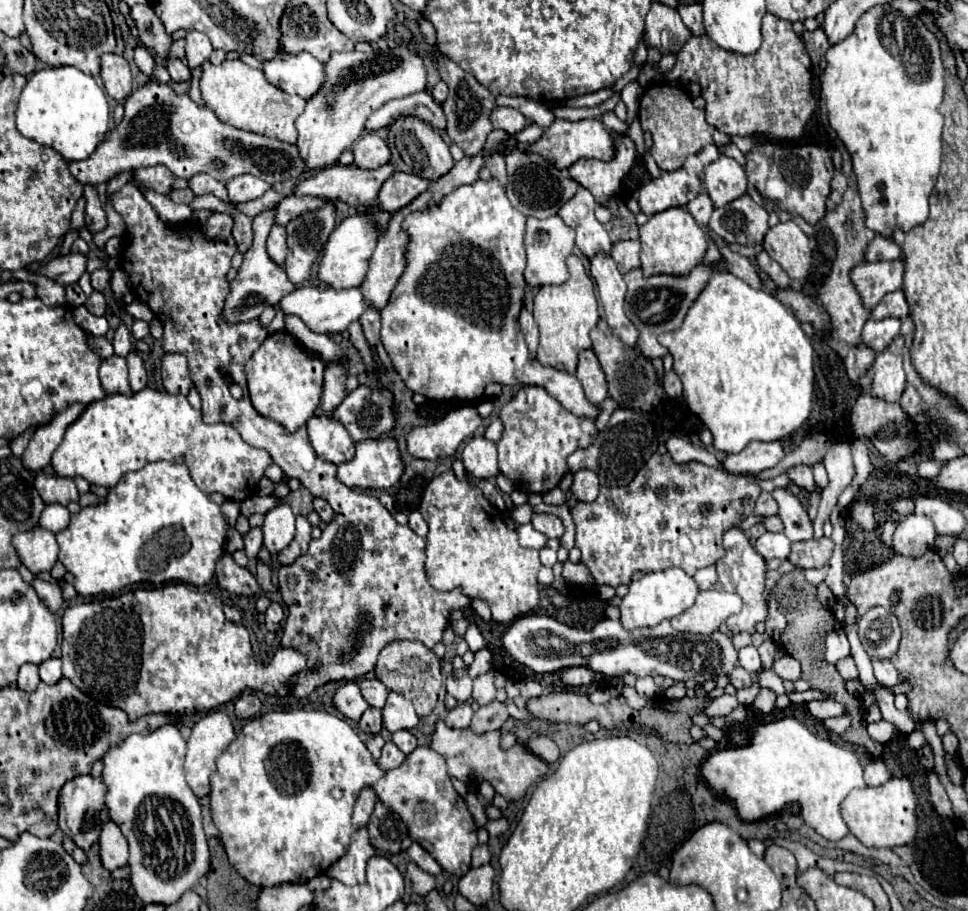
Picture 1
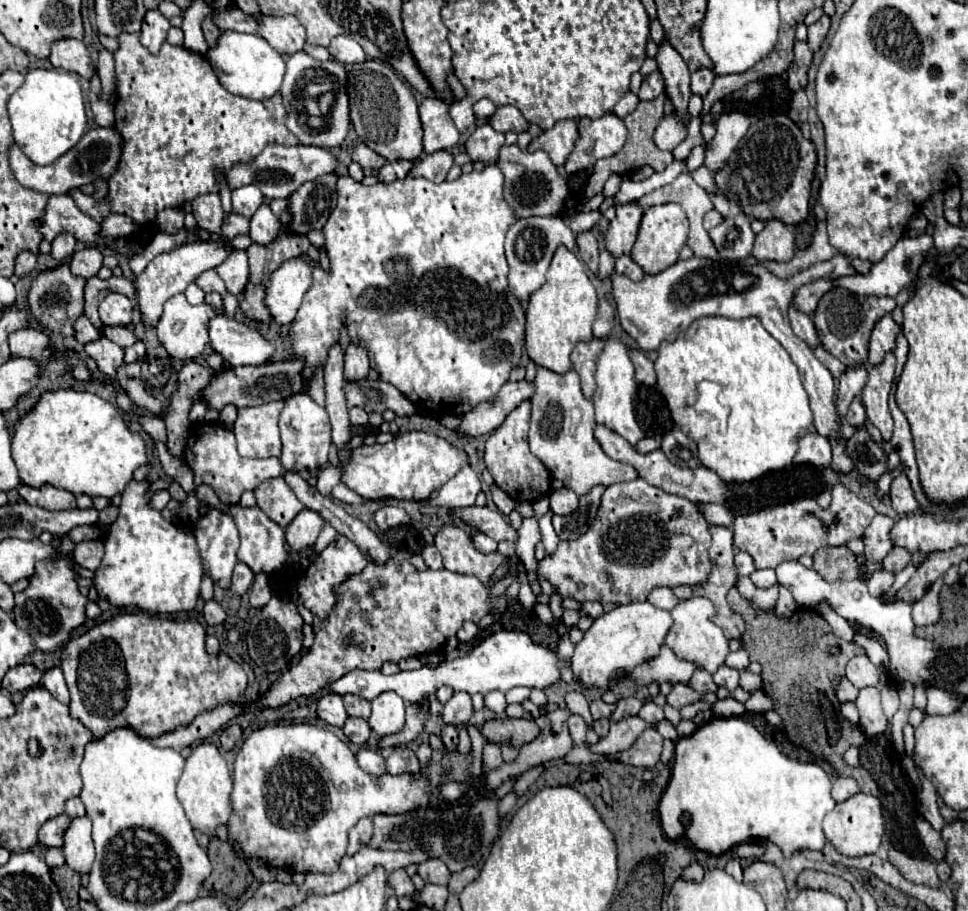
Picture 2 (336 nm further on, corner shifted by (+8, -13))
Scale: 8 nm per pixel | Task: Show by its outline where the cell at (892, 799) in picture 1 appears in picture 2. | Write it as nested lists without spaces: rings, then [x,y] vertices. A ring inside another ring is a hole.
[[[854,794],[852,798],[840,802],[824,816],[824,834],[836,848],[836,852],[844,856],[866,856],[876,854],[882,834],[884,834],[884,818],[882,818],[882,806],[880,800],[872,794]]]

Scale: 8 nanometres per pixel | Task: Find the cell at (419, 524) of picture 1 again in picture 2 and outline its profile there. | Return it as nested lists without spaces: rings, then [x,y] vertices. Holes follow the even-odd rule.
[[[426,546],[426,548],[422,550],[422,558],[424,558],[426,566],[432,568],[432,570],[442,570],[442,568],[444,568],[442,556],[440,556],[440,552],[436,550],[436,546]]]

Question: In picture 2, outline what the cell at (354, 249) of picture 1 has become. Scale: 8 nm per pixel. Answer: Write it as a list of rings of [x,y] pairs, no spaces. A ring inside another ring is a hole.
[[[292,258],[282,262],[266,282],[264,306],[278,324],[290,324],[302,304],[302,296],[312,284],[310,268],[304,260]]]

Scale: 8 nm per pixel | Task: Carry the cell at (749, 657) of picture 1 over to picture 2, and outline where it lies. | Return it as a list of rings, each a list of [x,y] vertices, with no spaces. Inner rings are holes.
[[[720,666],[714,674],[714,682],[732,692],[734,688],[738,688],[738,670],[728,668],[728,666]]]

